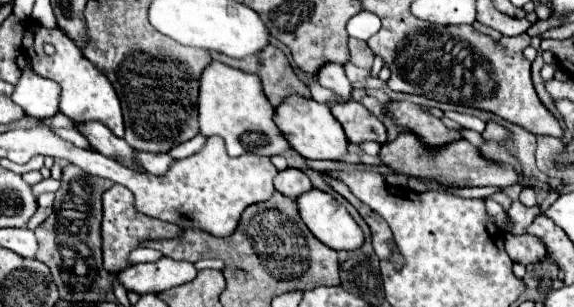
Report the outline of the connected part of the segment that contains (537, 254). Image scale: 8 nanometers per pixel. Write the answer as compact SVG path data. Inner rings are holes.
M506 234L504 244L506 244L506 252L510 256L518 256L518 262L522 264L536 264L546 258L546 246L542 246L542 242L538 242L538 238L530 234L522 234L522 236Z

